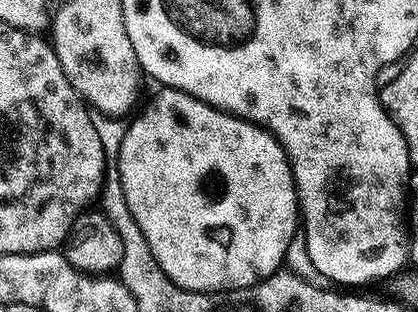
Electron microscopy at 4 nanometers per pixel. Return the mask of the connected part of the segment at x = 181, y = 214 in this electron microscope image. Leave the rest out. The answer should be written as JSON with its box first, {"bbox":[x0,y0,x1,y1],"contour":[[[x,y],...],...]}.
{"bbox":[114,88,301,293],"contour":[[[160,88],[157,91],[157,94],[149,100],[148,107],[133,122],[131,120],[127,123],[125,136],[122,137],[121,148],[114,159],[114,165],[116,165],[115,173],[121,180],[122,191],[125,192],[130,214],[134,216],[134,220],[142,230],[146,243],[150,244],[150,252],[153,253],[154,260],[158,260],[158,268],[162,268],[162,272],[166,272],[166,276],[170,276],[170,280],[178,287],[198,293],[241,290],[266,280],[285,265],[284,257],[292,246],[292,237],[295,234],[297,237],[298,223],[301,221],[292,166],[288,163],[282,144],[269,130],[256,125],[255,122],[247,122],[245,118],[235,118],[232,114],[214,108],[186,92],[167,88]]]}

